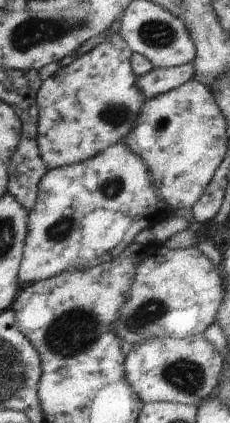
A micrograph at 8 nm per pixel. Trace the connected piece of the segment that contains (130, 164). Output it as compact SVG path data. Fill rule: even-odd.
M116 143L82 163L50 169L38 185L36 207L28 214L28 235L19 270L21 286L48 280L66 271L76 271L72 269L72 263L80 249L82 221L96 209L112 209L130 217L133 223L130 237L167 220L173 211L158 197L142 157L132 153L126 143Z

